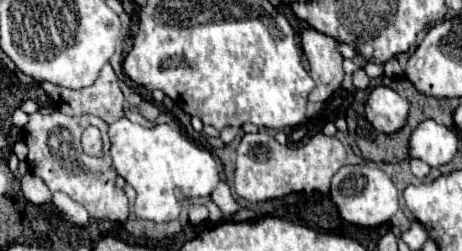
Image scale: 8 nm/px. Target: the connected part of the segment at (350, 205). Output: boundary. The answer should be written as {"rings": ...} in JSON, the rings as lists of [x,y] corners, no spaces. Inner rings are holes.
{"rings":[[[346,165],[332,179],[332,201],[346,221],[362,227],[374,227],[388,223],[390,217],[398,211],[398,189],[380,169],[366,165]]]}

